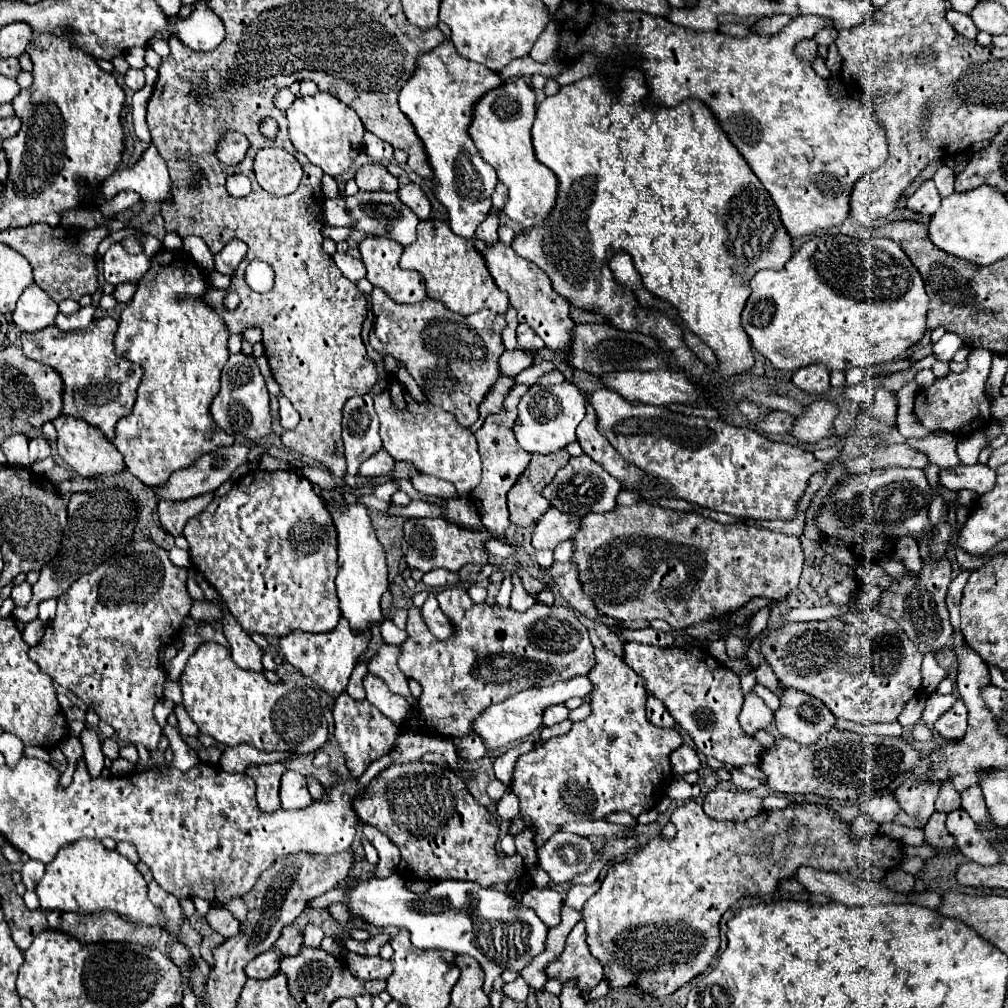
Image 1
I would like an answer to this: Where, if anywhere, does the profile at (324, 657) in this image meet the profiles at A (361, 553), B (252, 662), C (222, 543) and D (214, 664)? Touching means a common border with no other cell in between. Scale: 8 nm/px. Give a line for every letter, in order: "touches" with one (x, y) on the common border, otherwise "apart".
A: touches (351, 628)
B: apart
C: touches (312, 632)
D: touches (314, 685)

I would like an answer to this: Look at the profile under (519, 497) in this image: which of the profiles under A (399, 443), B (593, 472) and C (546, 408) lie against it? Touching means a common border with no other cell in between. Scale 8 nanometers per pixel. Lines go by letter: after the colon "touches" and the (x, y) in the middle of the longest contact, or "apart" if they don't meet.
A: apart
B: touches (551, 481)
C: touches (548, 453)

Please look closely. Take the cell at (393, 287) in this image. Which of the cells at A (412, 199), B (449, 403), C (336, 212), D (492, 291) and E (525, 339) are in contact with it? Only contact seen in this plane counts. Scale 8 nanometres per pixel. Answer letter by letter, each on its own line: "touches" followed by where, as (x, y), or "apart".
A: apart
B: touches (397, 301)
C: touches (386, 237)
D: touches (415, 271)
E: apart

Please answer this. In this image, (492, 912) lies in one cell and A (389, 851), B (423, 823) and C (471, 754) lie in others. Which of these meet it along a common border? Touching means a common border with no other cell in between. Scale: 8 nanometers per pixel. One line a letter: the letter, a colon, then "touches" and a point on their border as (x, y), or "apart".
A: touches (387, 876)
B: touches (464, 880)
C: apart

